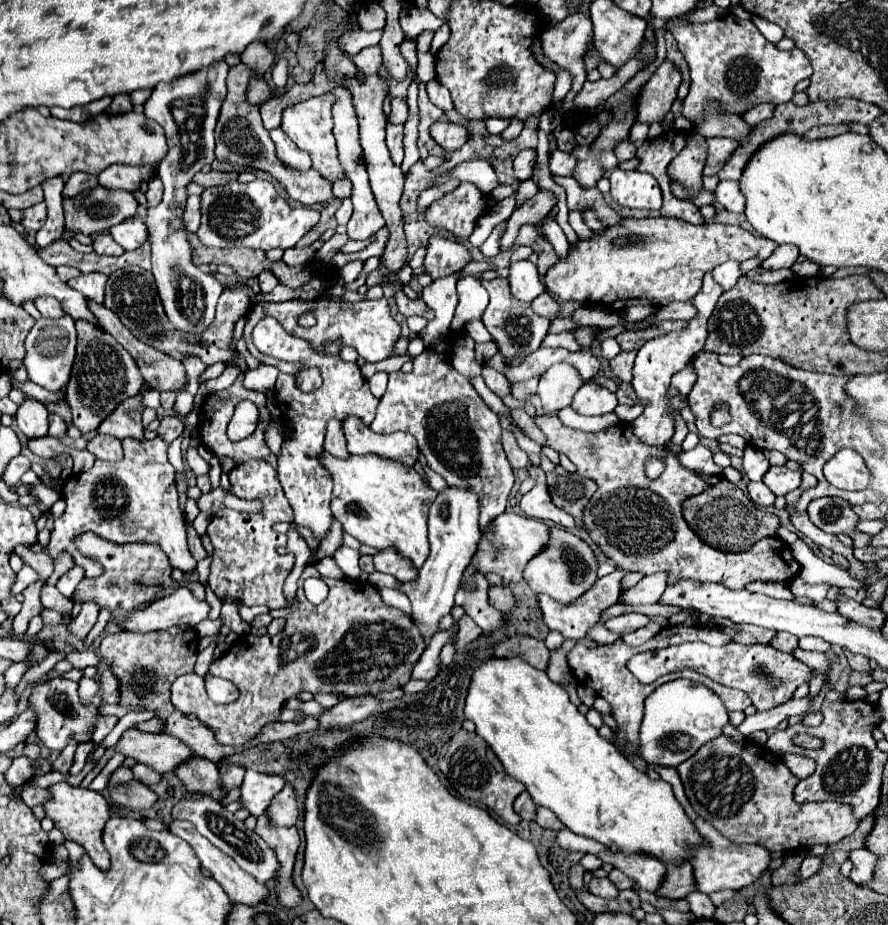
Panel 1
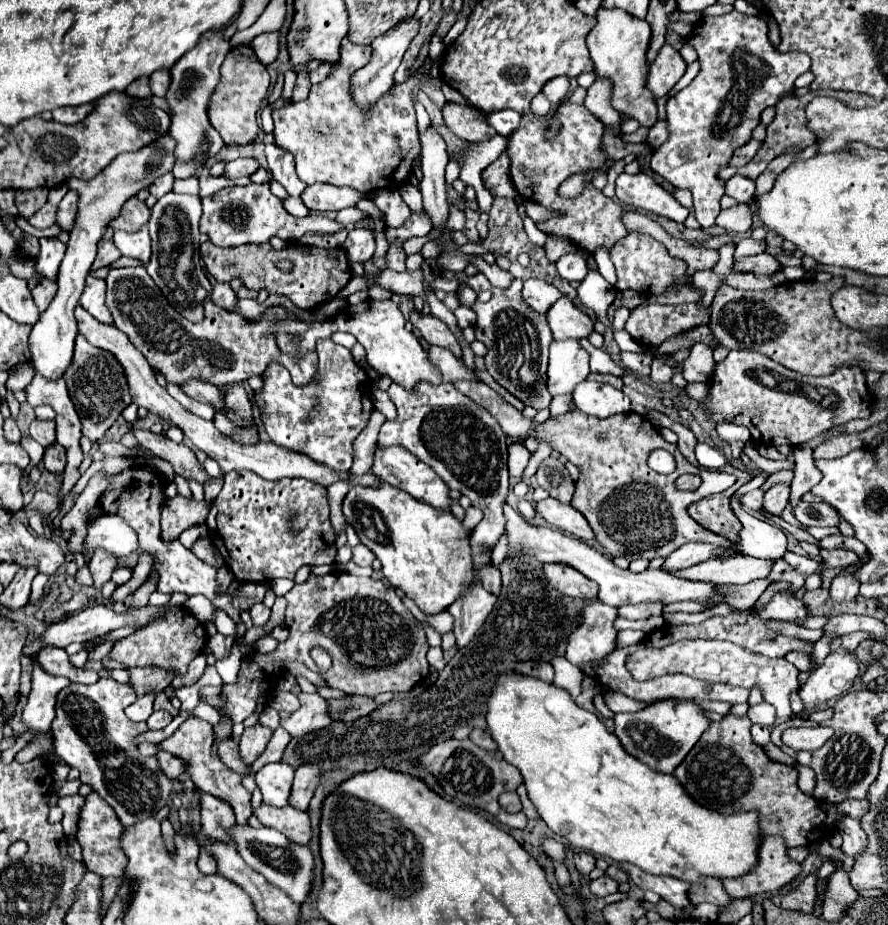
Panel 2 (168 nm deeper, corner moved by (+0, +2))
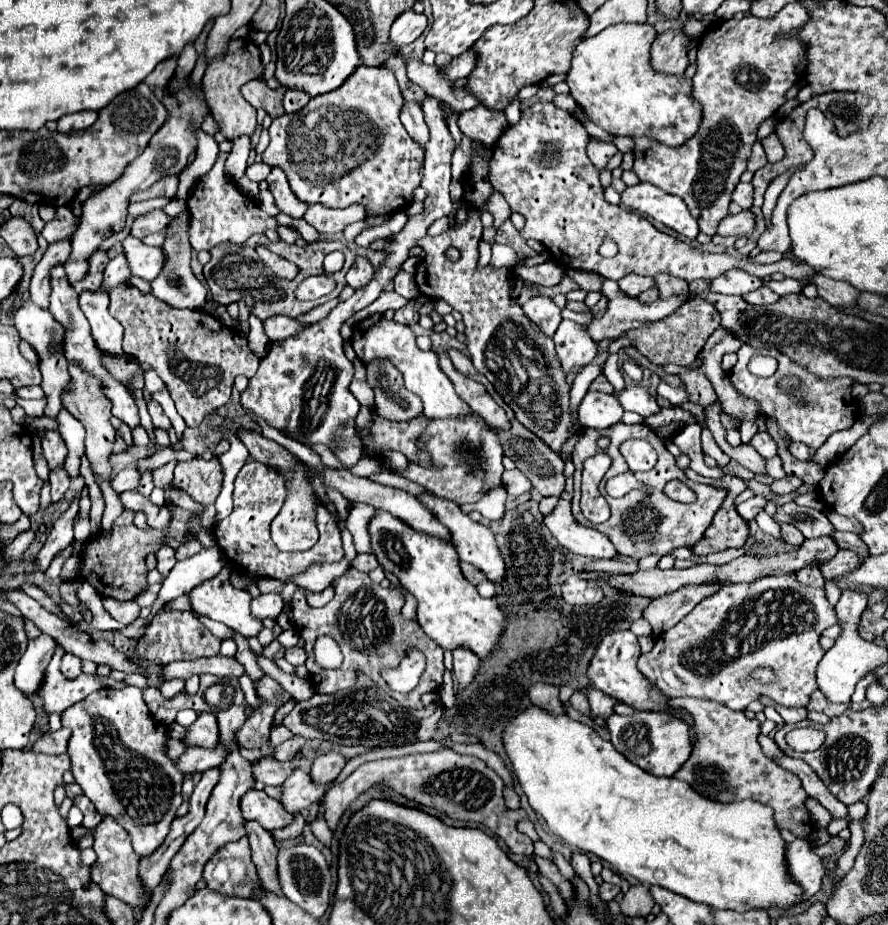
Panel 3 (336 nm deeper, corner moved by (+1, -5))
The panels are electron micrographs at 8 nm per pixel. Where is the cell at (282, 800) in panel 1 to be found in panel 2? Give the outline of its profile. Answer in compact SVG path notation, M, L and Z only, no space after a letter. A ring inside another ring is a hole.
M301 765L295 771L295 781L293 781L293 791L291 791L291 805L297 809L307 811L309 801L317 789L321 777L321 769L317 765Z

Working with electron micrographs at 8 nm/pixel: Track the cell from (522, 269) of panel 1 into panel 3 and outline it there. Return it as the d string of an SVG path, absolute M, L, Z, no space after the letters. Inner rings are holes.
M532 296L524 302L524 314L546 334L546 336L554 336L558 324L562 322L560 316L560 308L554 304L552 298L548 296Z

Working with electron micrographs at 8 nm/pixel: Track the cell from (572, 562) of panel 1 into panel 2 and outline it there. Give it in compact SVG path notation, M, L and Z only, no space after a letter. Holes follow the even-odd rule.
M545 565L543 571L549 583L569 597L581 597L581 599L597 597L597 591L599 591L597 585L567 565Z

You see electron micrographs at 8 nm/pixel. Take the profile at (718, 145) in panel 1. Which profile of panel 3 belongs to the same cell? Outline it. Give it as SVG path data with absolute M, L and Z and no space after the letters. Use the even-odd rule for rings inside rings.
M756 142L754 148L752 148L752 154L750 154L750 160L748 160L748 170L750 170L750 172L756 172L756 170L760 170L766 162L768 162L768 160L766 160L764 148L762 148L760 142Z

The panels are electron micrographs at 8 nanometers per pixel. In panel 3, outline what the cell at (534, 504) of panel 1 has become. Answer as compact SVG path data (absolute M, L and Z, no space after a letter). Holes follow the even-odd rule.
M560 498L554 510L544 518L546 528L552 532L552 536L564 546L566 550L588 556L588 558L614 558L618 556L612 542L602 534L588 526L582 526L574 520L570 512L570 502Z

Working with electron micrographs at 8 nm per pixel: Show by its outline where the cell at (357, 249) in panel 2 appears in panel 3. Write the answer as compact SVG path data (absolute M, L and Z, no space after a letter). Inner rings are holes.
M356 254L356 260L354 260L354 264L350 266L350 270L346 274L346 282L352 288L360 288L360 286L364 286L364 284L370 282L372 274L374 274L374 268L372 268L370 260L364 258L364 256L360 256L360 254Z

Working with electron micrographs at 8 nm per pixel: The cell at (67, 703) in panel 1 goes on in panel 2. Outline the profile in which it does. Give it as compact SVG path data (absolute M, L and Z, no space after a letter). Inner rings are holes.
M99 679L95 685L79 685L73 683L71 687L63 689L63 693L59 693L59 701L57 701L57 715L51 727L53 739L55 739L55 755L67 763L69 767L79 769L81 773L81 783L87 783L93 787L95 793L99 793L117 813L119 821L125 827L131 827L143 819L153 817L161 807L165 807L169 803L169 795L173 791L173 779L169 779L161 767L157 757L143 757L137 751L137 743L135 739L141 733L147 733L149 727L147 723L133 723L127 719L125 715L125 707L131 705L137 699L135 689L131 685L121 685L115 679Z

